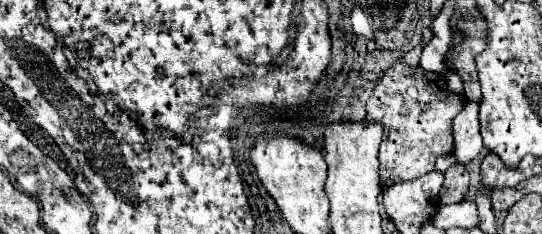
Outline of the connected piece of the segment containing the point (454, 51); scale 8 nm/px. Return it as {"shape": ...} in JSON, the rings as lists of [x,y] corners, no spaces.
{"shape":[[[468,36],[460,44],[450,44],[448,54],[444,56],[444,64],[448,64],[452,72],[460,74],[464,82],[466,98],[472,98],[472,100],[482,98],[480,82],[476,78],[476,62],[474,62],[480,50],[484,50],[484,40],[476,36]]]}

